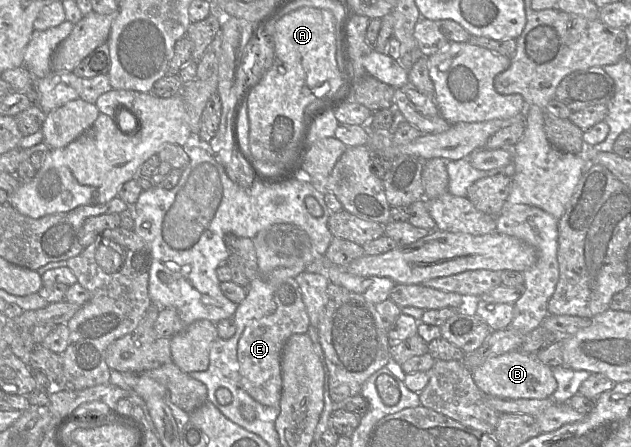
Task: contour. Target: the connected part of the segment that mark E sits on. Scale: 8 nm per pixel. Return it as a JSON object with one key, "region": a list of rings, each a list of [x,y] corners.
{"region":[[[296,279],[280,281],[273,293],[276,310],[273,314],[251,321],[244,329],[237,346],[241,383],[245,391],[265,405],[280,405],[282,394],[281,356],[287,339],[293,334],[307,333],[310,319]]]}

